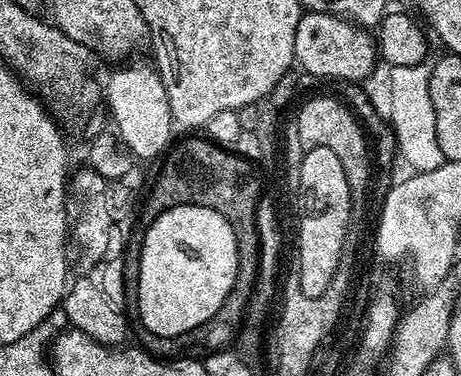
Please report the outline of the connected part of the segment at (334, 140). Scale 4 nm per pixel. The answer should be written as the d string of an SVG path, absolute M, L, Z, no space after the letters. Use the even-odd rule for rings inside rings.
M319 95L311 99L299 111L299 116L294 116L294 123L297 125L298 136L304 149L309 147L320 147L321 149L333 149L333 153L341 160L341 169L345 169L345 181L349 181L349 193L357 209L362 206L363 187L370 187L373 184L373 161L369 152L369 143L365 132L359 126L359 120L355 112L343 102L342 98L330 99L327 95Z

